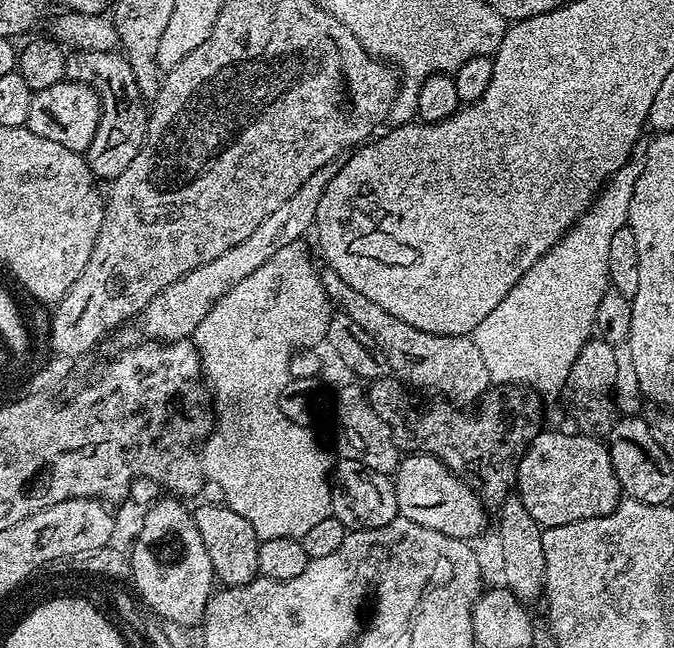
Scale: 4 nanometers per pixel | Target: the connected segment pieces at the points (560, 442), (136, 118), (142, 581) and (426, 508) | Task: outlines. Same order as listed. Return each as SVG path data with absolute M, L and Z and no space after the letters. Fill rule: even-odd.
M541 431L528 445L516 469L515 491L541 529L606 516L622 499L607 447L595 436L569 432Z
M119 51L72 52L66 62L66 77L90 86L100 95L100 125L94 134L94 142L90 142L86 159L93 176L105 182L116 180L118 174L134 162L134 154L138 154L144 144L150 111L139 93L128 60Z
M167 499L158 501L145 514L140 533L135 533L135 563L131 567L135 568L136 576L132 582L147 596L149 603L166 616L194 621L204 613L214 591L210 554L206 554L206 542L202 542L202 534L198 534L196 517L190 508L188 512L184 505L187 503Z
M408 454L400 461L394 473L398 513L418 526L438 530L450 538L470 541L489 527L490 516L484 513L486 504L467 479L452 472L436 456Z

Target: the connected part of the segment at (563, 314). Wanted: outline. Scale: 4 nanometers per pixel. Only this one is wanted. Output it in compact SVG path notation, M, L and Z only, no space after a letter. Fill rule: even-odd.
M641 138L628 161L596 193L596 199L576 219L575 226L541 260L534 262L534 266L530 266L530 270L518 278L514 290L510 290L510 294L506 294L506 298L502 298L502 302L498 302L498 306L494 306L494 310L490 310L482 322L478 322L474 339L486 362L486 370L490 370L493 385L523 386L544 398L551 392L559 393L567 385L574 358L578 358L585 342L593 339L598 302L602 302L602 298L610 291L610 241L614 239L614 234L618 234L618 230L627 225L630 198L634 198L634 186L638 186L647 149L648 140Z

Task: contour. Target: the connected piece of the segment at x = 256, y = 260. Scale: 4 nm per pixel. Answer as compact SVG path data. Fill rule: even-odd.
M335 159L322 166L322 170L316 170L298 190L294 190L294 194L290 194L290 198L286 198L286 202L282 202L282 206L278 206L278 210L274 210L274 214L270 214L270 218L264 219L262 226L258 226L258 230L254 230L250 238L238 242L238 246L226 250L226 254L218 254L214 262L206 262L190 270L190 274L178 278L178 282L170 282L170 286L159 292L143 310L144 332L148 335L145 337L156 342L189 339L198 322L202 322L202 318L206 318L212 307L234 285L242 282L242 278L254 274L258 266L266 266L266 262L270 262L270 258L274 258L274 254L278 254L282 246L303 241L303 236L313 231L318 214L318 202L326 186L330 186L330 178L338 174L340 165L341 161Z

